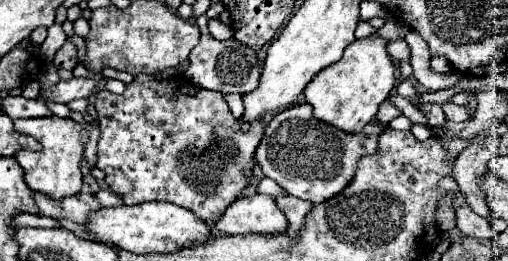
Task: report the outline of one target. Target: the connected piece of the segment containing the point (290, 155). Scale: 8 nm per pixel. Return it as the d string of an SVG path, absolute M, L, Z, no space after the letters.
M308 103L294 105L268 123L264 137L256 149L256 161L262 173L274 179L284 191L310 203L322 203L340 193L352 179L358 159L370 155L378 147L378 135L384 131L376 121L368 123L360 133L348 135L326 123L320 123L312 115Z

